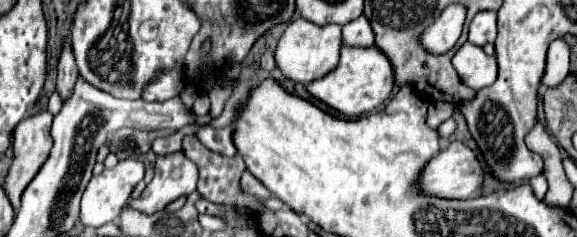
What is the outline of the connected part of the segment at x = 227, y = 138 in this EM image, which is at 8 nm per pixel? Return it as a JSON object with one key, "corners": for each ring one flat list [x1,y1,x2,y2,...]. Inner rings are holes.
{"corners":[[203,126,199,128,199,140,211,150,211,152,217,152,217,154,223,154,223,156,235,156,237,150,233,146,233,140,231,140,231,132,233,132,233,126,225,126,225,128,211,128,211,126]]}

